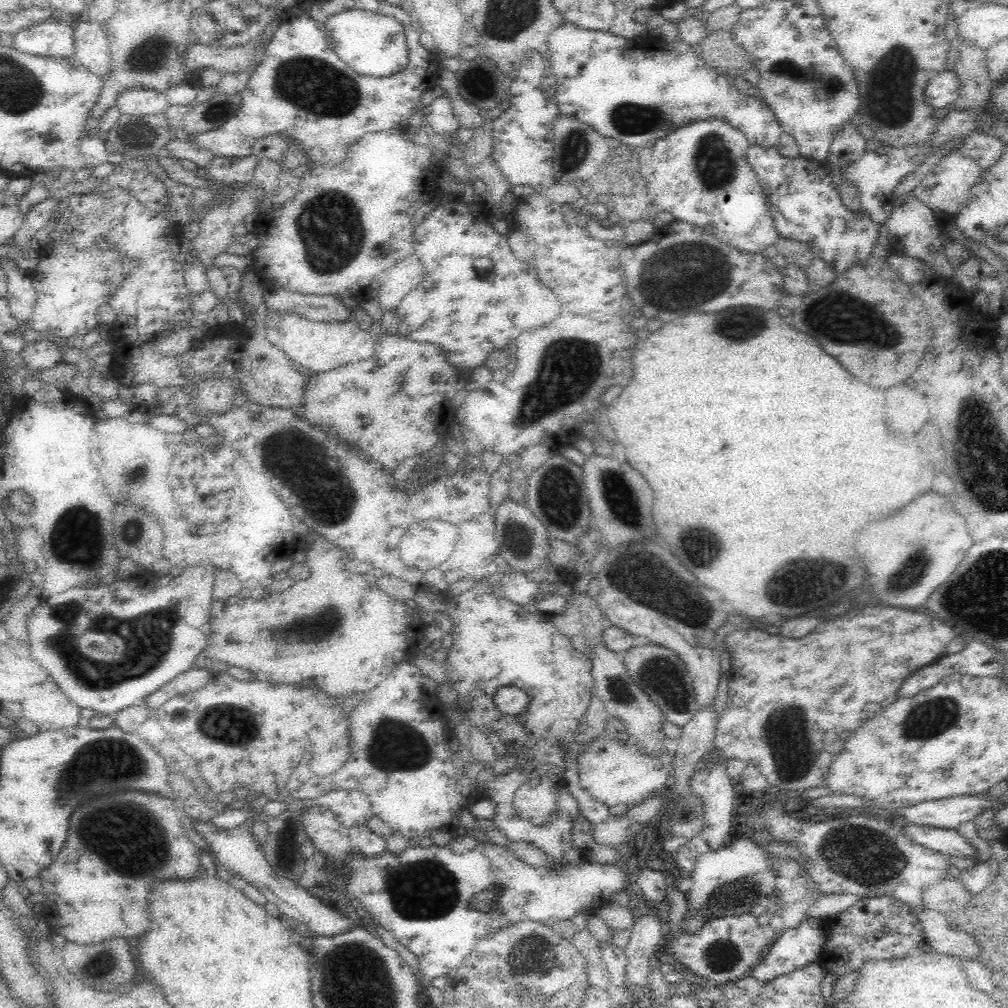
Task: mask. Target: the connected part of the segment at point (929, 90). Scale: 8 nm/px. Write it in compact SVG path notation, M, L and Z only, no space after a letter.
M951 66L936 74L924 90L924 102L937 112L937 115L948 111L958 98L960 91L959 79Z

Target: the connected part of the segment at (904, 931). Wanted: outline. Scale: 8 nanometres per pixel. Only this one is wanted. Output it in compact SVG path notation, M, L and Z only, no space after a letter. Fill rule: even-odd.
M889 896L859 899L856 904L824 922L824 942L816 963L826 971L827 982L845 974L858 973L868 961L902 958L924 948L923 928L901 899Z

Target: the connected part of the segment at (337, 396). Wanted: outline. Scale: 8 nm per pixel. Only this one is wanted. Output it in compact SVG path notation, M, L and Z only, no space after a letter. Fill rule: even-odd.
M375 330L377 344L374 354L366 360L355 362L308 380L303 396L303 406L297 413L308 422L328 428L348 444L356 444L364 454L382 464L391 473L404 473L409 464L432 453L437 442L458 436L458 413L451 406L451 399L458 389L468 387L467 376L450 365L440 347L411 342L401 335L388 336Z

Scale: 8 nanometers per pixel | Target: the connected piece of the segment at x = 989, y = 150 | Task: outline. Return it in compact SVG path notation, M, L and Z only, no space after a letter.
M976 131L962 140L961 151L970 158L973 158L982 170L990 168L1002 152L1005 144L989 132Z

